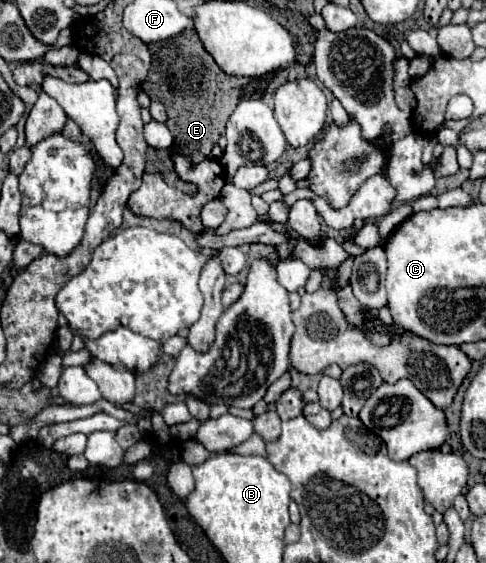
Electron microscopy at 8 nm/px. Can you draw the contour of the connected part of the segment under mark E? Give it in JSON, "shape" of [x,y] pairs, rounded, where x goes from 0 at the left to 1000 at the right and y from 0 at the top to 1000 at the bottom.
{"shape":[[[397,50],[377,53],[372,60],[344,67],[335,75],[311,75],[311,121],[294,146],[294,163],[323,181],[335,181],[344,199],[340,224],[356,238],[356,263],[321,266],[307,261],[298,306],[331,309],[348,330],[368,334],[377,341],[401,337],[360,309],[356,277],[381,277],[393,284],[393,295],[409,291],[418,281],[434,274],[434,263],[447,256],[451,242],[463,238],[463,220],[479,202],[484,188],[496,178],[496,160],[512,146],[504,139],[467,135],[434,103],[434,96],[418,85],[405,57]]]}

